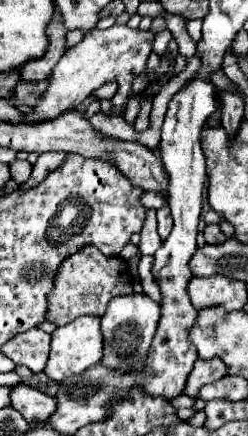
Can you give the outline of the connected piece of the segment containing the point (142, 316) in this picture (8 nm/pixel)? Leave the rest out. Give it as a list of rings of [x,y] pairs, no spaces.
[[[132,293],[126,297],[114,297],[114,301],[110,301],[102,317],[102,333],[104,333],[102,365],[122,369],[122,373],[130,373],[136,367],[140,367],[146,361],[146,353],[156,333],[158,319],[160,319],[160,305],[152,301],[148,295]]]

